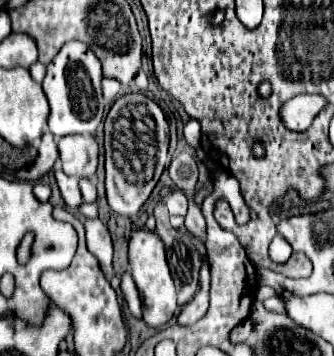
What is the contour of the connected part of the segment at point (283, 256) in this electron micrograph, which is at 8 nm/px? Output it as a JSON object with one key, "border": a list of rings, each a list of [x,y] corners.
{"border":[[[275,236],[269,246],[269,258],[275,264],[283,264],[289,260],[289,256],[291,256],[291,246],[285,240],[281,240],[281,236]]]}

